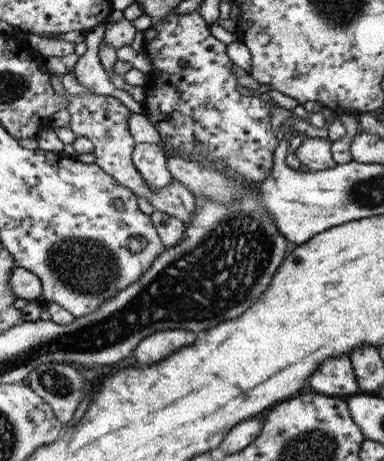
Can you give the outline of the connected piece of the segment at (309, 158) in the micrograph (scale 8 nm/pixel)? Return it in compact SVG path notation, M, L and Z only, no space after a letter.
M304 138L295 149L294 154L299 163L306 165L310 171L334 167L335 162L330 154L331 141L328 138Z

